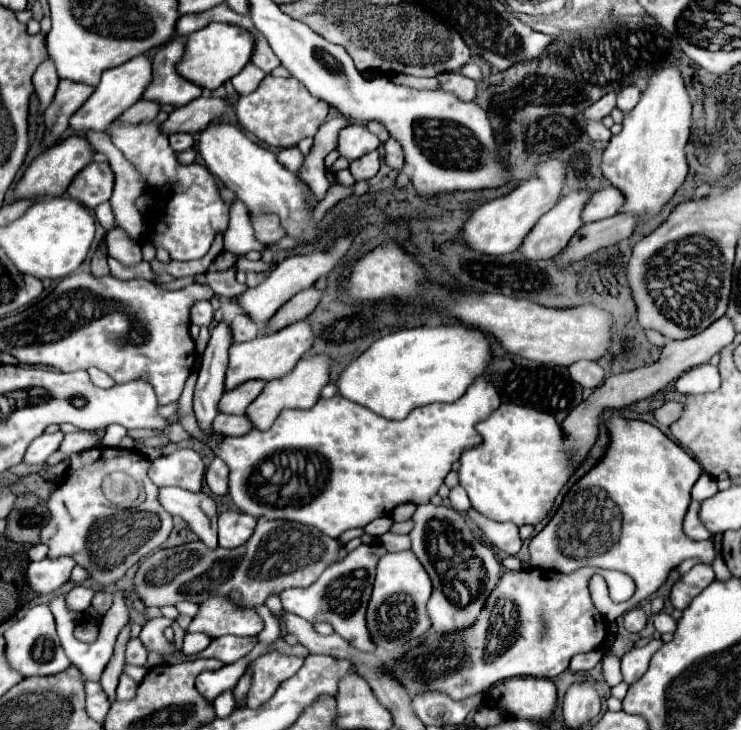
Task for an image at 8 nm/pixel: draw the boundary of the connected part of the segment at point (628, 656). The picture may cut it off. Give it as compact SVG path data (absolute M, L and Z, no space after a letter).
M653 639L646 647L632 647L622 655L622 659L620 659L622 675L624 675L624 681L628 685L632 685L638 677L642 677L646 673L652 653L658 651L658 647L662 645L662 640Z

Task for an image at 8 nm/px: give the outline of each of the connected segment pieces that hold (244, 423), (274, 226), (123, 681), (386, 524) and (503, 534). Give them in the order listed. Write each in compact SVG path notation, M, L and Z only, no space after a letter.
M218 413L214 423L212 423L212 429L218 435L224 435L224 437L238 437L238 435L246 435L252 429L252 425L246 419L246 415L224 415L224 413Z
M262 215L262 217L254 217L252 219L252 225L254 225L254 231L256 231L256 237L268 245L272 241L278 241L284 237L284 231L278 223L278 217L274 215Z
M122 673L118 689L116 689L118 699L132 699L136 695L136 687L138 687L138 683L134 679L130 679L126 673Z
M380 517L380 519L374 519L372 523L368 523L364 527L364 533L372 535L372 537L380 537L380 535L384 535L390 529L390 525L392 525L390 517Z
M470 507L466 511L466 515L468 515L470 521L474 521L480 527L480 531L484 533L484 537L490 545L506 551L508 555L516 555L520 551L522 541L520 541L520 535L518 535L518 527L514 523L490 521L482 513L474 511L474 507Z

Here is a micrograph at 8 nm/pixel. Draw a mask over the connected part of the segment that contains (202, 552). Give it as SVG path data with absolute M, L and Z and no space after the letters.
M258 519L256 531L252 539L236 549L208 549L202 541L160 549L146 557L146 561L140 563L136 577L134 577L134 593L140 597L144 607L162 607L162 605L174 605L176 601L192 601L200 603L202 599L208 599L212 595L228 595L232 589L240 591L244 597L244 603L240 607L254 607L262 605L268 595L280 595L288 587L308 587L318 579L318 575L332 565L334 561L340 561L346 555L344 547L336 539L326 539L324 533L320 533L314 527L294 523L294 521L268 521Z

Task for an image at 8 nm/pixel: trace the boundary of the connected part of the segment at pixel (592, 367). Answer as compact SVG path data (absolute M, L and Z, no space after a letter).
M578 361L568 367L570 377L582 387L594 389L604 381L604 369L596 361Z

